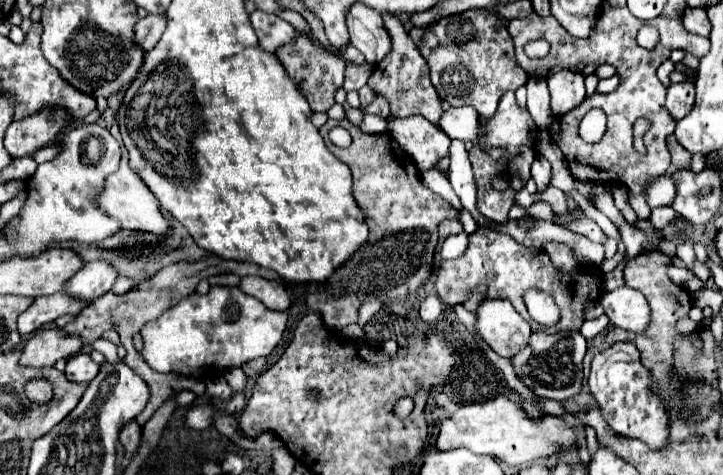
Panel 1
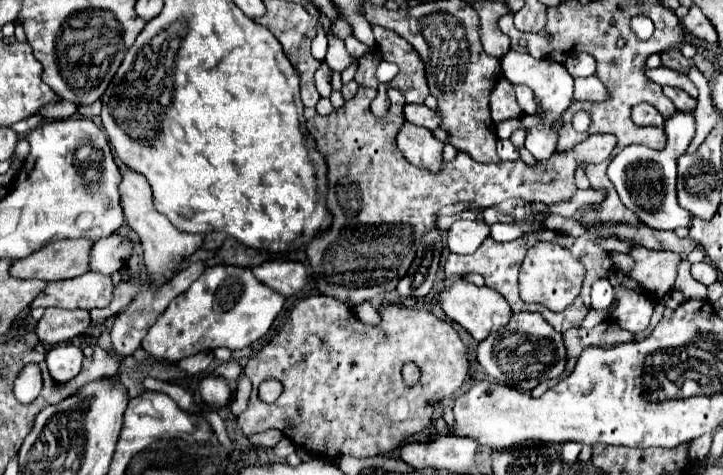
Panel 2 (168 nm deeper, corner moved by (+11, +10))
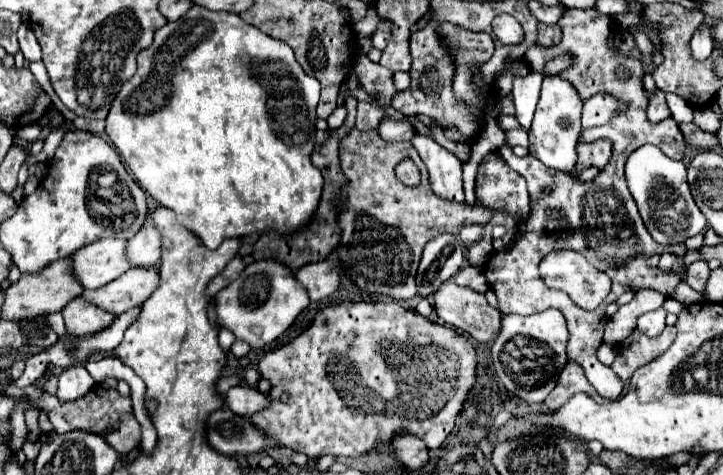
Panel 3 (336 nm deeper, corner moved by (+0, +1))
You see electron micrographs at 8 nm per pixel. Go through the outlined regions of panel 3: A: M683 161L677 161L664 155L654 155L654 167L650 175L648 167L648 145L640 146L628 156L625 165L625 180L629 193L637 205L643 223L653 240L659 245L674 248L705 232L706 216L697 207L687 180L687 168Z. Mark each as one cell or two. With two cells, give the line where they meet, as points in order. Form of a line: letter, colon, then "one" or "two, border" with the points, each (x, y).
A: one

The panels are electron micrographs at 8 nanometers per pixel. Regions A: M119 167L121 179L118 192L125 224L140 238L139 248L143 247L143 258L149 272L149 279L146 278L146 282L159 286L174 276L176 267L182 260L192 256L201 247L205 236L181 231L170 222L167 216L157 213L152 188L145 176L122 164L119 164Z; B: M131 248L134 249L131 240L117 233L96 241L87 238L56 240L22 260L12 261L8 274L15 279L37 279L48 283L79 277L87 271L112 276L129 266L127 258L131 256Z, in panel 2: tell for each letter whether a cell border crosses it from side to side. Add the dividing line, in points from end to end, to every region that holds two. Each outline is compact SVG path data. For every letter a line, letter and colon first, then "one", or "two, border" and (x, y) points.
A: one
B: two, border (94, 241), (88, 251), (87, 262), (89, 270)

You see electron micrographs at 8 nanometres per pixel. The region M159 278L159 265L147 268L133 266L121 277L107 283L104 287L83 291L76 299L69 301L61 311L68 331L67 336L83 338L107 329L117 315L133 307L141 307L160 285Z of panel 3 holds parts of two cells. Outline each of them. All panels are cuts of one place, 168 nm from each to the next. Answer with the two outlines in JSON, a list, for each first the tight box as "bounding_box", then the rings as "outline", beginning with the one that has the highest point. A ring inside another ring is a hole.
[{"bounding_box":[82,265,160,315],"outline":[[[159,265],[135,267],[100,289],[85,290],[82,296],[90,303],[115,315],[141,307],[160,285]]]},{"bounding_box":[61,295,116,338],"outline":[[[79,295],[69,301],[61,311],[67,336],[83,338],[107,329],[116,319],[115,313],[106,311]]]}]

